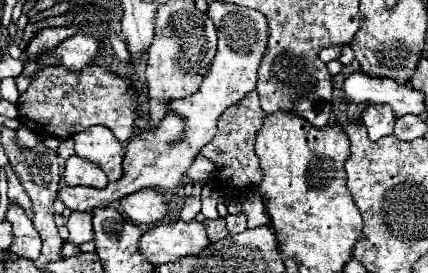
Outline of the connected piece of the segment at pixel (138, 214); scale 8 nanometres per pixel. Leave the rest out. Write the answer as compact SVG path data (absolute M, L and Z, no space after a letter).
M141 189L121 199L125 215L139 225L155 225L167 215L167 203L157 189Z

